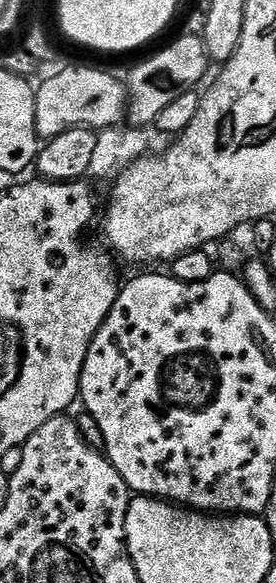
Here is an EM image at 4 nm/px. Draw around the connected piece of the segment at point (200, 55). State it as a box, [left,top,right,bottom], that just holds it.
[127,34,211,128]

